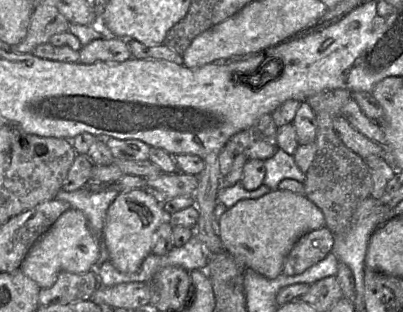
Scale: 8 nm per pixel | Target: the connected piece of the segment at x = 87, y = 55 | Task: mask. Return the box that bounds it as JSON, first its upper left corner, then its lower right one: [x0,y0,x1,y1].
[79,37,131,64]

